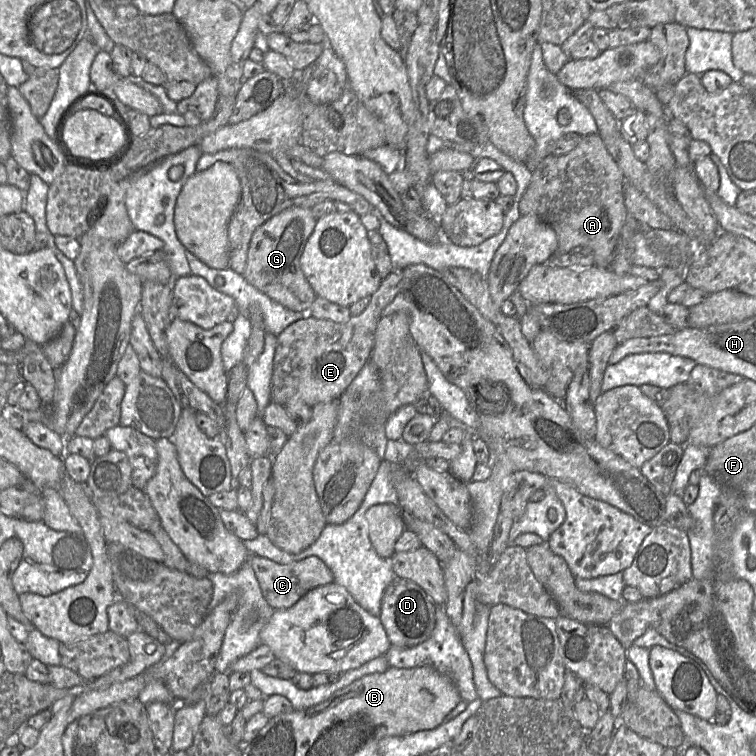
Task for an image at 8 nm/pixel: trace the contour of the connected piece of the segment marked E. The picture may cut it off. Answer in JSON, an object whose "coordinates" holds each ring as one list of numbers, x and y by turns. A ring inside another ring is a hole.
{"coordinates":[[402,270,392,271,370,296,366,309,345,323,307,315,277,335,270,401,282,406,301,401,313,407,338,399,369,360,382,310,401,291,402,282]]}

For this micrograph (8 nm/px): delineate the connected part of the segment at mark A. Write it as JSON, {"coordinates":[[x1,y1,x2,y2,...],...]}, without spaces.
{"coordinates":[[595,133,582,136,572,151,561,156,548,155,533,169,529,185,519,201,519,212,520,215,534,214,553,228,558,241,555,255,567,253,577,246,588,246,594,253,595,265,609,268,628,215,624,201,625,182,623,172,600,135]]}

